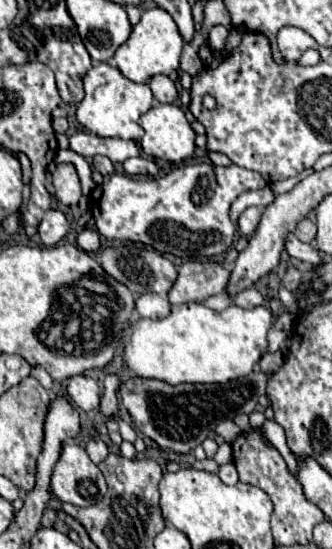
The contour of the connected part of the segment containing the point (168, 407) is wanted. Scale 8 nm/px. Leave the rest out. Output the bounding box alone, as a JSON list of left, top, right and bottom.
[120,371,268,453]

